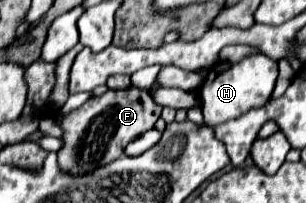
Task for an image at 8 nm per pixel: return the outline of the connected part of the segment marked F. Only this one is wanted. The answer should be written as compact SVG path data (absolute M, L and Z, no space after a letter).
M128 87L122 91L108 91L100 97L92 97L86 105L60 117L62 147L58 149L58 165L68 175L86 175L98 167L104 167L124 155L130 141L150 131L160 119L162 107L156 105L148 91Z

